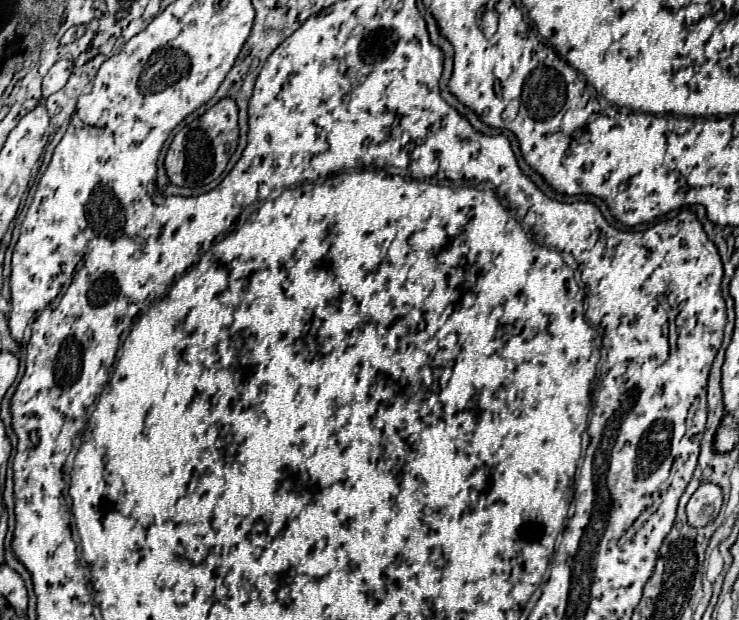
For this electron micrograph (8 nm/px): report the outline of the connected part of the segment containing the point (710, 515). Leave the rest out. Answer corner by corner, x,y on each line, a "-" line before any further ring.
706,482
694,492
694,496
690,498
690,502
686,506
688,522
694,528
702,528
718,516
720,508
722,508
722,490
720,490
720,486

